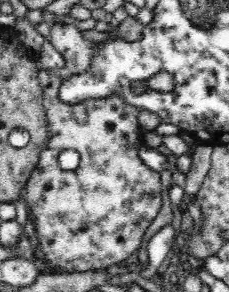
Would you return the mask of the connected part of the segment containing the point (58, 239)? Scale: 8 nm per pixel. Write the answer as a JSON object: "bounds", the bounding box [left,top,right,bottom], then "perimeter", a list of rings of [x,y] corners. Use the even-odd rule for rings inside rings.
{"bounds":[24,22,162,273],"perimeter":[[[63,22],[52,23],[49,38],[55,49],[62,54],[63,64],[57,69],[41,69],[38,73],[42,104],[46,109],[51,134],[37,165],[26,179],[24,203],[29,218],[34,222],[36,243],[43,257],[67,268],[71,273],[91,271],[130,260],[132,253],[139,250],[145,231],[162,205],[161,175],[141,158],[140,152],[150,147],[143,143],[139,108],[129,104],[125,96],[107,94],[101,98],[83,98],[73,104],[65,103],[59,97],[61,84],[65,80],[91,69],[95,49],[99,49],[101,43],[85,39],[77,26]],[[67,150],[75,150],[80,155],[76,169],[65,170],[59,165],[59,152]]]}

